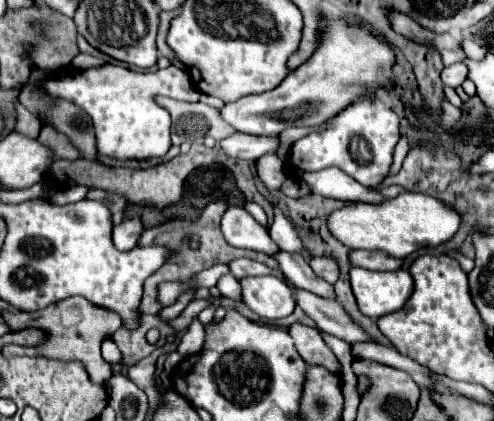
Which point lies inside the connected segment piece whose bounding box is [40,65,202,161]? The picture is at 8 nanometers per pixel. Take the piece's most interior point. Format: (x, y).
(129, 125)

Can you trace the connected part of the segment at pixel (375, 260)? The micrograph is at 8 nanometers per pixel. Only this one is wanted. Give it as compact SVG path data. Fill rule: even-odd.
M350 251L350 263L362 269L370 269L370 271L396 271L400 269L402 261L400 259L392 259L388 255L384 255L382 251Z

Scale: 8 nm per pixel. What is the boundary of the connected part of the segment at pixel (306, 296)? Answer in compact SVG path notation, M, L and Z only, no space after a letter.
M298 287L292 289L294 301L298 307L302 307L302 311L312 317L316 321L316 327L324 333L336 335L342 341L354 343L354 341L368 341L370 337L360 329L360 325L356 325L342 309L342 305L338 305L334 299L326 299L320 295L314 295L310 291L302 291Z

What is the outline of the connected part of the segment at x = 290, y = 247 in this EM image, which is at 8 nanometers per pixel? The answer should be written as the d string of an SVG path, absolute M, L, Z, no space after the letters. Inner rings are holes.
M274 207L274 223L270 227L270 237L282 251L292 251L292 253L300 253L304 257L310 257L310 253L304 251L302 241L298 239L296 231L294 231L294 225L276 207Z

